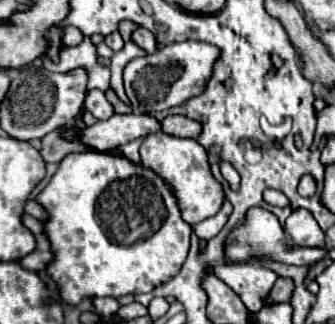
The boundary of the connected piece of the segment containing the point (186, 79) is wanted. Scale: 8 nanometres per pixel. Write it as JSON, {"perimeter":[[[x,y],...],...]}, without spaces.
{"perimeter":[[[183,41],[183,43],[169,43],[163,49],[137,57],[127,63],[123,71],[125,93],[131,101],[135,113],[153,113],[163,111],[175,105],[185,103],[189,97],[199,95],[205,89],[205,83],[211,75],[213,61],[219,57],[219,49],[201,41]]]}

